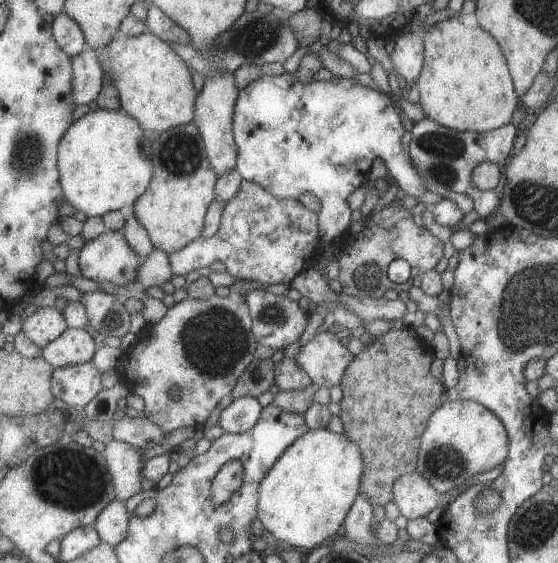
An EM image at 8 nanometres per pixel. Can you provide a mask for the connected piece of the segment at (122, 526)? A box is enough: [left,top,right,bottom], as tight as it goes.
[94,499,130,546]

